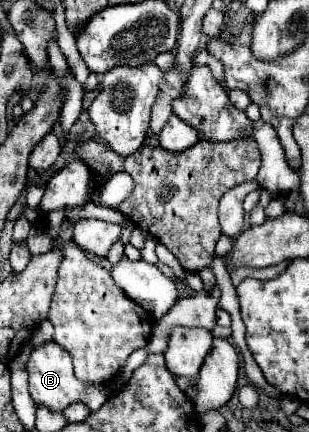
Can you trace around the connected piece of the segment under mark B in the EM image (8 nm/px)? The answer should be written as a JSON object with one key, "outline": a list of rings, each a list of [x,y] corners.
{"outline":[[[56,342],[38,346],[30,354],[28,372],[30,372],[30,396],[34,398],[36,404],[44,404],[52,412],[62,412],[64,408],[68,408],[70,404],[76,404],[76,402],[82,402],[92,412],[96,412],[106,402],[106,398],[108,398],[108,388],[104,388],[104,386],[90,386],[86,382],[80,382],[74,376],[72,358],[66,356],[66,352]]]}

